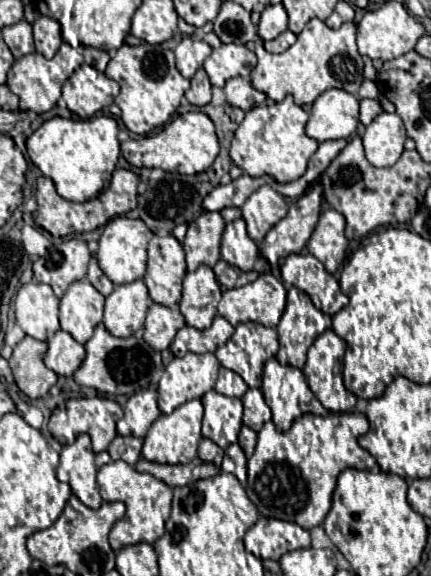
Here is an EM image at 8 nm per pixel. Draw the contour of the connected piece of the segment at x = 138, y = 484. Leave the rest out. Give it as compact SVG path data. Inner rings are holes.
M121 460L99 468L97 484L99 484L103 500L107 500L107 502L121 500L127 506L127 514L113 526L113 530L109 534L109 542L111 542L113 550L121 550L125 544L127 546L139 544L139 542L153 544L155 540L161 538L161 534L165 532L163 514L171 513L173 488L169 488L163 480L157 480L155 476L151 476L147 472L139 472L139 470L135 470L135 466L121 462Z

